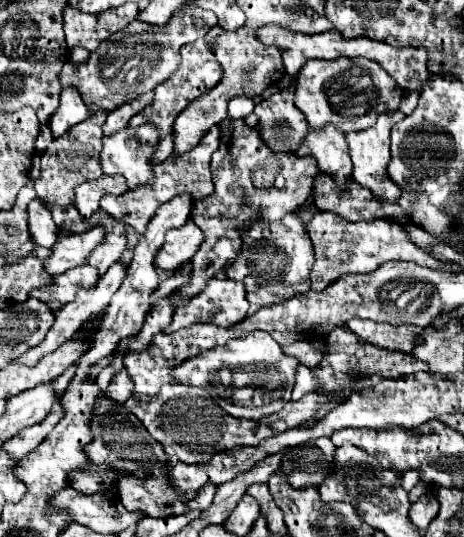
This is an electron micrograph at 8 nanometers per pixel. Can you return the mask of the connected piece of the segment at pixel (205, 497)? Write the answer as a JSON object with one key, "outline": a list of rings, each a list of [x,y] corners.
{"outline":[[[154,472],[148,480],[138,480],[134,476],[118,480],[120,502],[130,512],[142,512],[150,518],[168,518],[190,512],[204,511],[214,498],[214,486],[204,486],[198,496],[190,502],[180,502],[174,488],[170,488],[164,472]]]}

